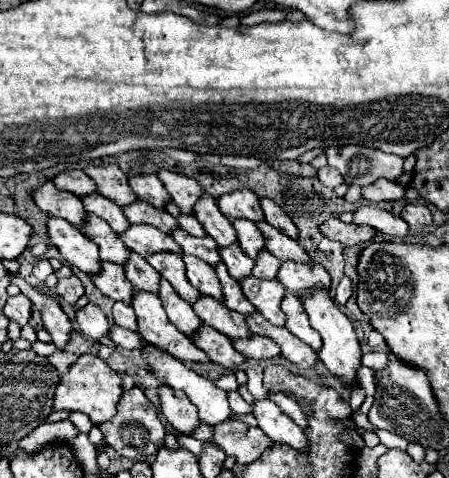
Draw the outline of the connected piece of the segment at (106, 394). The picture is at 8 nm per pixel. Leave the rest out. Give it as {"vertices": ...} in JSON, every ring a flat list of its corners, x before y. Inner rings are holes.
{"vertices":[[81,355,69,371,61,377,55,391,55,411,83,411,89,415,93,425,101,425,115,417,117,401,121,397,121,377,105,365,97,355]]}

